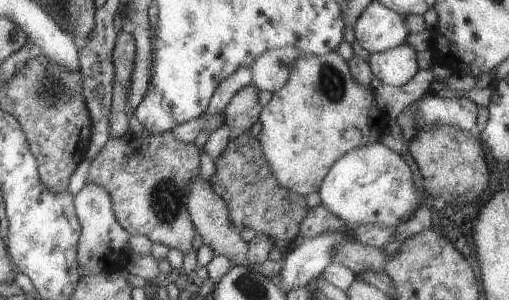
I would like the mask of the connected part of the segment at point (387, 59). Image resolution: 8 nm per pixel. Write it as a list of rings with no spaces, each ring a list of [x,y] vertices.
[[[406,43],[392,49],[371,53],[368,57],[371,74],[381,83],[399,86],[418,71],[415,51]]]

